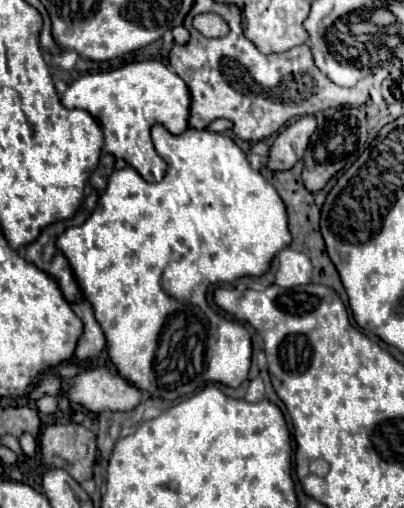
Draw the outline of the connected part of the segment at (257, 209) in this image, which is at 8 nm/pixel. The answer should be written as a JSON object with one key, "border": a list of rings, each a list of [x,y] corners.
{"border":[[[154,124],[154,128],[152,128],[152,142],[154,142],[158,154],[168,164],[168,172],[166,172],[164,180],[162,182],[146,182],[130,166],[126,166],[122,170],[116,170],[108,178],[106,192],[100,196],[94,214],[82,226],[68,228],[58,238],[58,248],[68,258],[70,266],[74,270],[76,280],[80,282],[86,298],[94,306],[96,320],[100,322],[100,326],[102,326],[102,330],[106,334],[110,360],[112,360],[112,364],[116,366],[116,370],[118,370],[118,374],[122,378],[126,378],[128,382],[136,384],[142,392],[146,392],[150,396],[160,396],[164,400],[178,400],[178,398],[190,396],[190,394],[194,394],[196,390],[200,390],[208,382],[222,382],[226,386],[238,388],[246,380],[248,370],[250,370],[250,358],[252,358],[250,334],[244,328],[244,324],[240,324],[236,320],[228,320],[222,314],[218,314],[212,308],[208,308],[206,294],[208,294],[208,288],[212,284],[234,282],[236,278],[242,278],[242,276],[262,276],[262,274],[266,274],[270,270],[270,262],[274,260],[274,256],[292,242],[292,236],[290,236],[290,230],[288,230],[288,220],[286,220],[286,206],[282,204],[282,198],[278,196],[278,192],[270,184],[270,180],[264,178],[260,174],[260,170],[254,170],[250,166],[246,152],[232,138],[228,138],[224,134],[216,134],[216,132],[210,132],[206,128],[204,130],[186,128],[182,134],[170,134],[162,124]]]}

